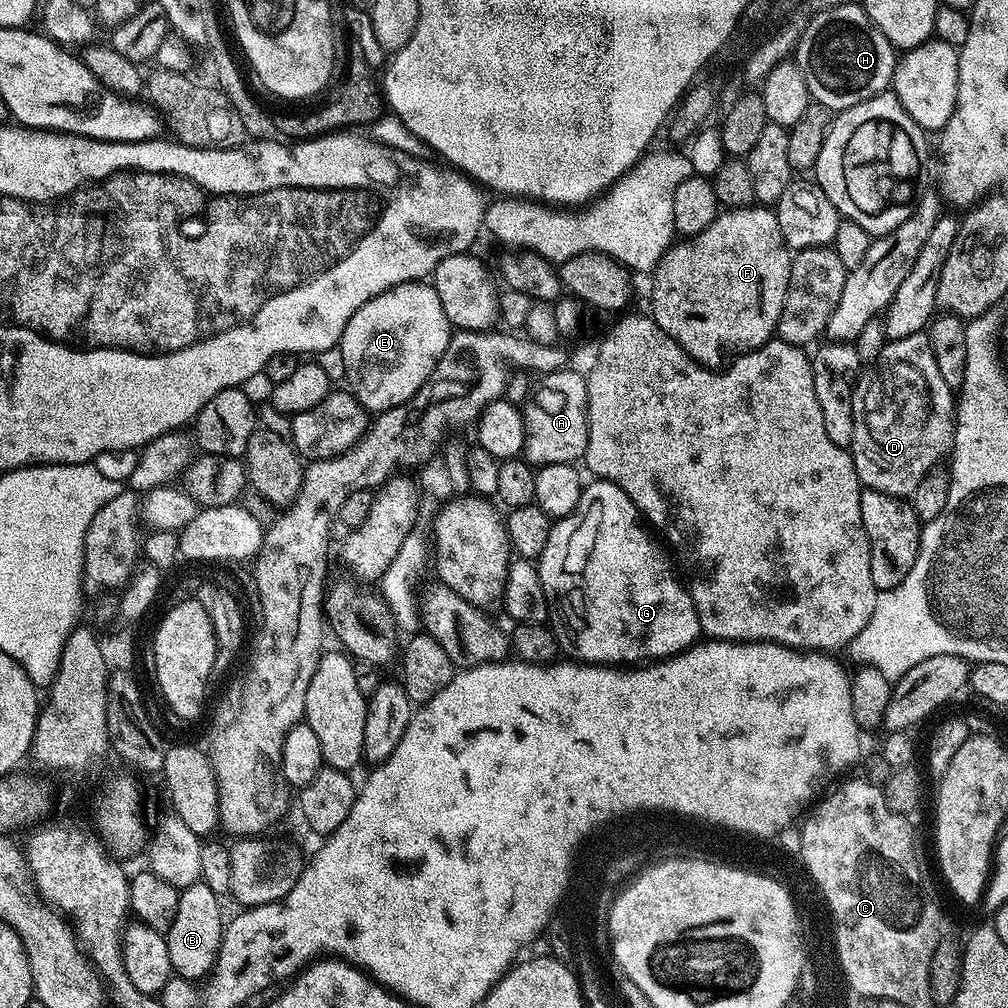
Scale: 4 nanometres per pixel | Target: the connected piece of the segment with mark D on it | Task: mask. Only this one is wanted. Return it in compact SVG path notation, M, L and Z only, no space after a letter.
M924 332L910 334L906 338L888 340L880 356L875 360L872 377L858 396L858 411L854 422L852 439L852 461L861 485L865 489L899 496L911 497L912 491L922 482L924 475L933 471L940 459L952 450L952 439L956 433L954 390L942 378L941 371L931 352L931 342Z

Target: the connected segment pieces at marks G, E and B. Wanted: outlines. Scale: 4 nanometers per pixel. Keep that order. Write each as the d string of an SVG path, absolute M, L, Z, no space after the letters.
M596 478L591 482L585 483L584 493L575 510L569 516L559 517L553 523L550 530L550 538L546 542L546 550L542 550L542 554L535 561L538 578L542 582L542 590L546 594L546 602L548 603L547 623L556 636L560 652L563 655L568 655L565 657L569 661L582 664L636 666L641 662L666 660L669 656L676 656L680 652L686 651L687 648L691 648L693 644L697 643L702 636L691 592L688 591L682 580L676 577L677 569L674 567L674 564L674 569L672 569L672 564L664 557L663 550L658 545L652 544L651 538L648 537L649 529L642 523L640 511L636 509L634 502L630 502L628 495L618 486L611 484L609 480Z
M411 280L370 298L350 318L338 345L348 375L347 387L369 413L402 406L430 378L436 363L446 354L453 331L431 283Z
M197 882L180 889L178 912L174 914L174 922L170 922L170 930L166 933L172 971L183 980L203 981L212 971L218 958L218 950L222 942L222 934L226 916L220 913L221 897L210 890L203 882Z

